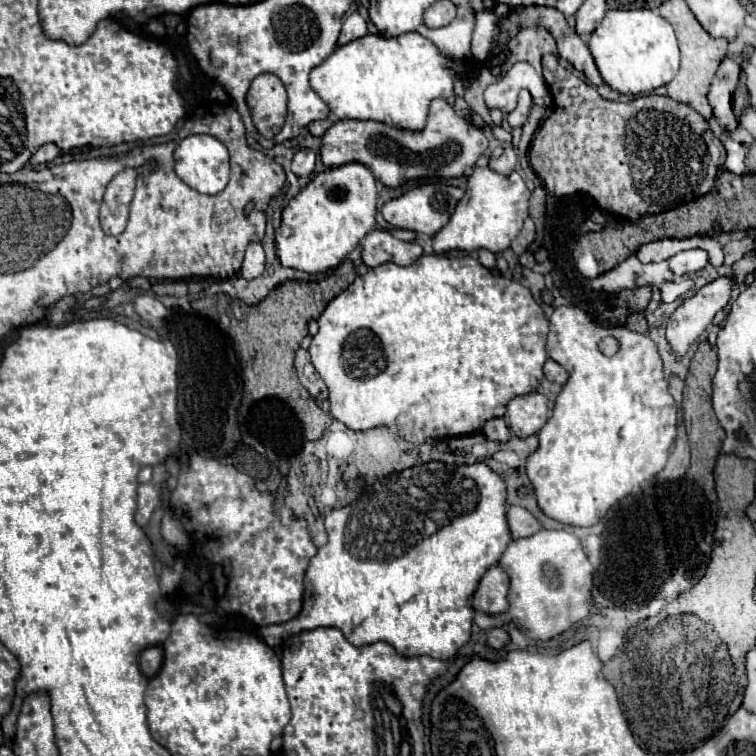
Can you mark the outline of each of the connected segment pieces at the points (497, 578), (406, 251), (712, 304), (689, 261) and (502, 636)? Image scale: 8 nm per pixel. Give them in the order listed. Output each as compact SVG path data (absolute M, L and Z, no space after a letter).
M491 566L481 578L479 588L471 600L473 608L485 614L503 614L509 610L509 576L503 568Z
M371 230L363 240L361 258L369 268L393 262L399 266L411 266L421 254L421 246L415 242L403 242L385 230Z
M721 276L711 284L703 286L693 298L679 306L667 324L667 340L673 346L677 358L681 358L699 334L711 324L713 316L723 310L731 298L733 278Z
M703 248L677 252L675 256L669 258L669 268L675 276L685 276L685 274L691 274L691 272L699 272L707 264L709 264L709 256Z
M495 628L495 630L489 632L487 642L489 642L489 646L493 646L493 648L503 648L503 646L509 642L509 636L507 636L501 628Z

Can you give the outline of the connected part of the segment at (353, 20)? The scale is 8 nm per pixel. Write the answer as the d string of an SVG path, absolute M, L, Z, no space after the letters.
M353 12L343 22L343 28L341 28L341 34L339 34L339 44L347 44L347 42L357 40L365 34L367 34L367 22L363 20L363 16L359 12Z

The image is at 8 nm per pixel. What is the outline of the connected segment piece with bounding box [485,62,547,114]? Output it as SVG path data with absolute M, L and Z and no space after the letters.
M517 62L511 70L501 74L497 82L487 86L485 104L507 114L517 106L517 94L523 88L527 88L533 98L543 98L547 94L547 84L543 82L543 76L537 74L527 62Z

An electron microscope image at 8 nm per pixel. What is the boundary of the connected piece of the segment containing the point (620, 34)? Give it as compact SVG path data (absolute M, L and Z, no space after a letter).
M649 8L609 10L595 28L589 50L603 80L621 94L651 92L671 82L679 70L679 46L673 26L657 10Z

